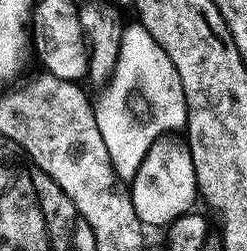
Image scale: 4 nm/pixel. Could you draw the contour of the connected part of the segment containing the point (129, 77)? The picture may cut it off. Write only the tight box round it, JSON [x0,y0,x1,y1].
[94,22,185,182]

